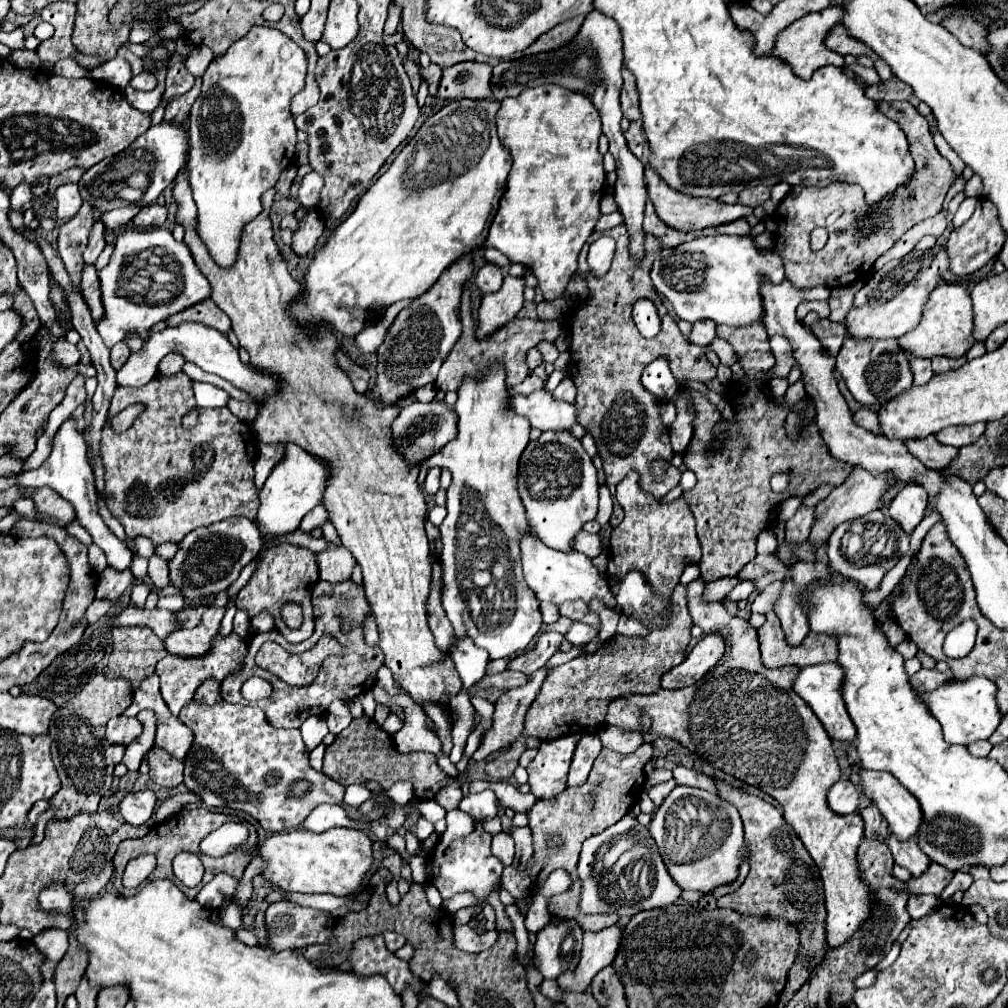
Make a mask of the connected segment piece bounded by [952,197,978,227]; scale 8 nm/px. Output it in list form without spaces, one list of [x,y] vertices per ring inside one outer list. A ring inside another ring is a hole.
[[[966,197],[966,199],[962,201],[962,205],[960,205],[960,209],[958,209],[958,213],[954,215],[954,221],[952,221],[952,223],[954,223],[954,227],[964,225],[964,223],[972,217],[976,203],[978,203],[978,199],[974,199],[974,197]]]

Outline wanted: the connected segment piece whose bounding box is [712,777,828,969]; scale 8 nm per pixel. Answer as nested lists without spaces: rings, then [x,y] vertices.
[[[712,777],[716,781],[716,789],[718,789],[718,795],[724,799],[724,801],[730,801],[732,805],[736,805],[736,809],[740,811],[740,817],[744,821],[744,833],[746,833],[746,843],[750,845],[750,873],[746,877],[746,881],[742,883],[742,887],[732,893],[732,895],[724,895],[718,899],[718,907],[728,907],[728,909],[734,909],[738,913],[748,913],[748,915],[764,915],[764,917],[784,917],[788,919],[800,933],[800,955],[798,959],[802,957],[808,957],[812,969],[816,965],[820,965],[820,961],[824,959],[824,953],[828,949],[828,945],[824,943],[826,941],[826,933],[824,933],[824,919],[826,919],[826,907],[824,907],[824,889],[822,889],[822,879],[820,879],[820,873],[816,869],[816,863],[812,861],[810,853],[806,851],[804,843],[798,839],[798,835],[794,833],[794,829],[784,821],[782,813],[770,805],[768,801],[756,797],[756,795],[748,795],[746,791],[742,789],[736,789],[732,787],[730,783],[726,783],[724,779],[718,779],[718,777]]]

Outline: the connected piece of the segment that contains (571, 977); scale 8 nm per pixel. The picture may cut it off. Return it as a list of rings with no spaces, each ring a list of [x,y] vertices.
[[[612,925],[596,933],[584,931],[584,947],[582,947],[580,963],[576,971],[568,971],[560,975],[558,979],[560,987],[566,991],[586,991],[594,975],[614,961],[616,951],[620,947],[620,939],[622,939],[620,925]]]

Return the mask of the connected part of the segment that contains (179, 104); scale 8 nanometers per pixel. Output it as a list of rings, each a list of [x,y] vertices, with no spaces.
[[[198,77],[196,83],[194,83],[194,87],[192,87],[188,93],[174,97],[174,99],[168,103],[168,107],[166,107],[164,121],[170,121],[170,119],[172,119],[172,121],[176,121],[176,123],[184,123],[184,121],[188,119],[188,113],[190,113],[192,103],[196,101],[196,97],[198,97],[198,93],[200,93],[200,85],[202,85],[202,79]]]

